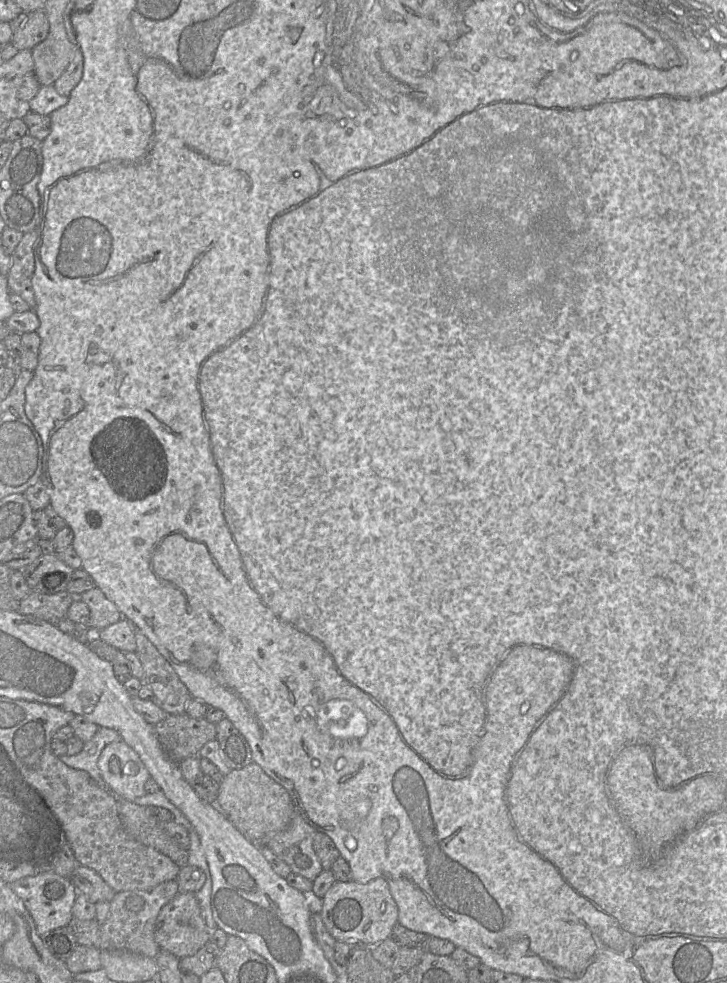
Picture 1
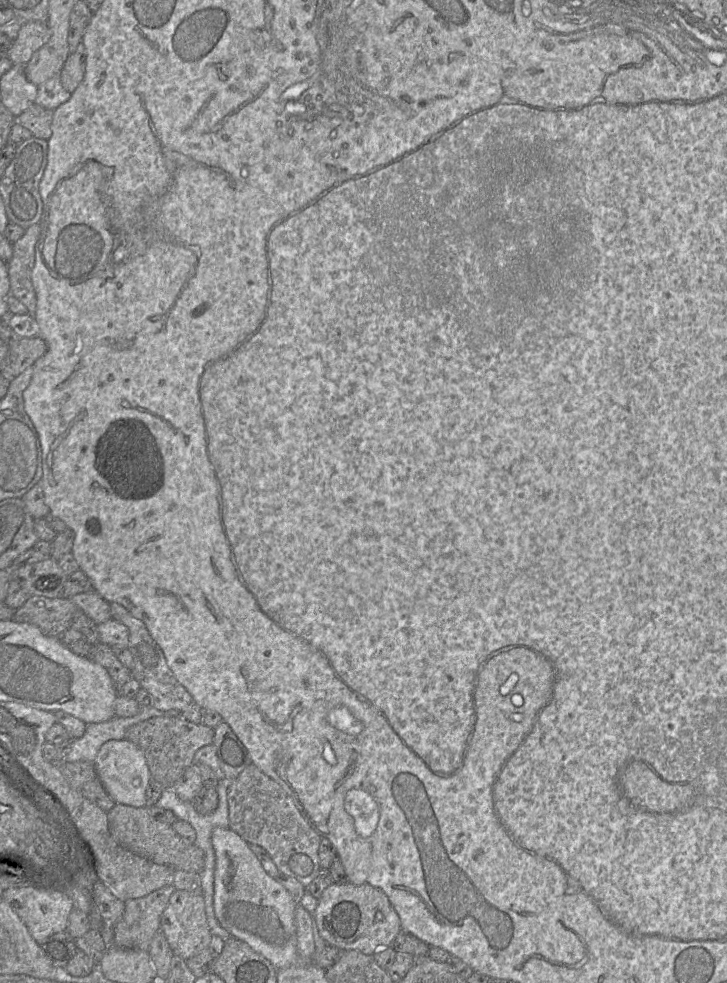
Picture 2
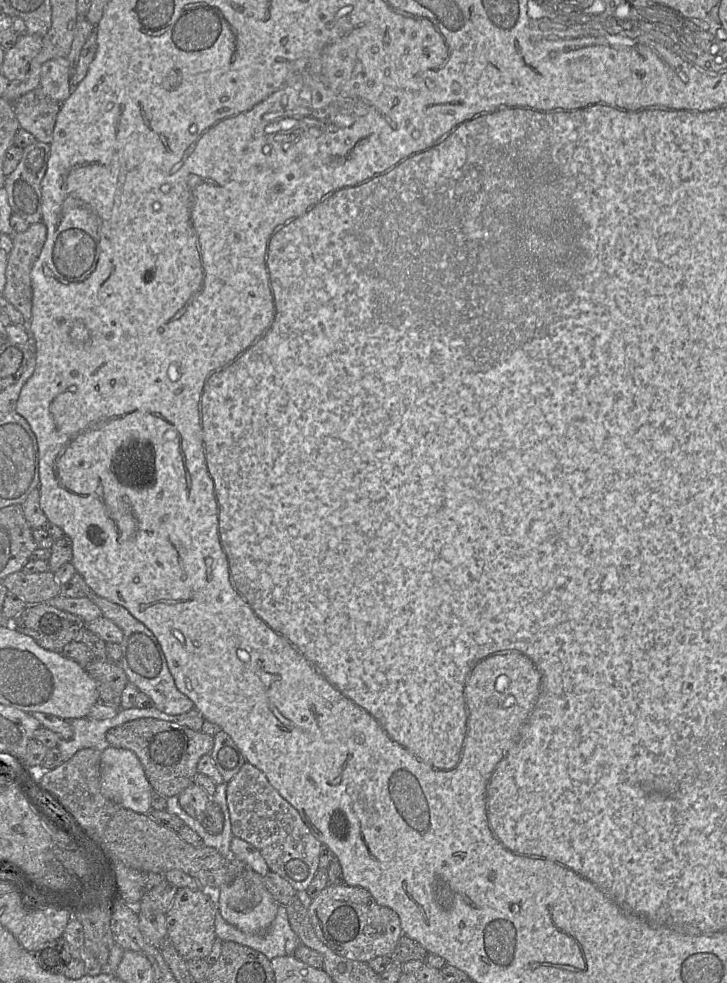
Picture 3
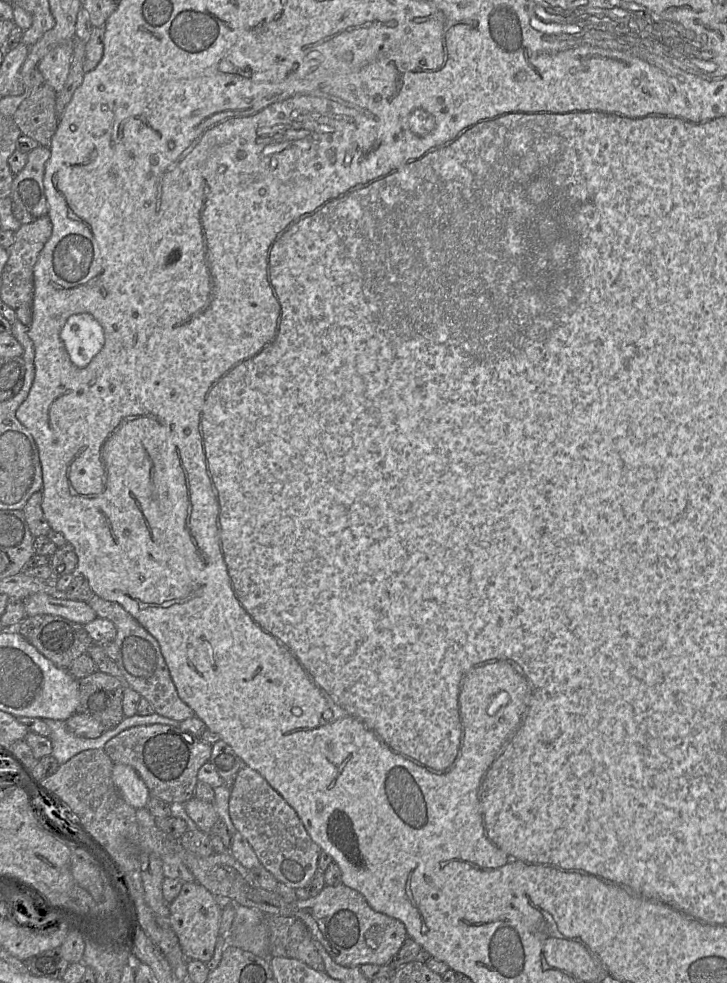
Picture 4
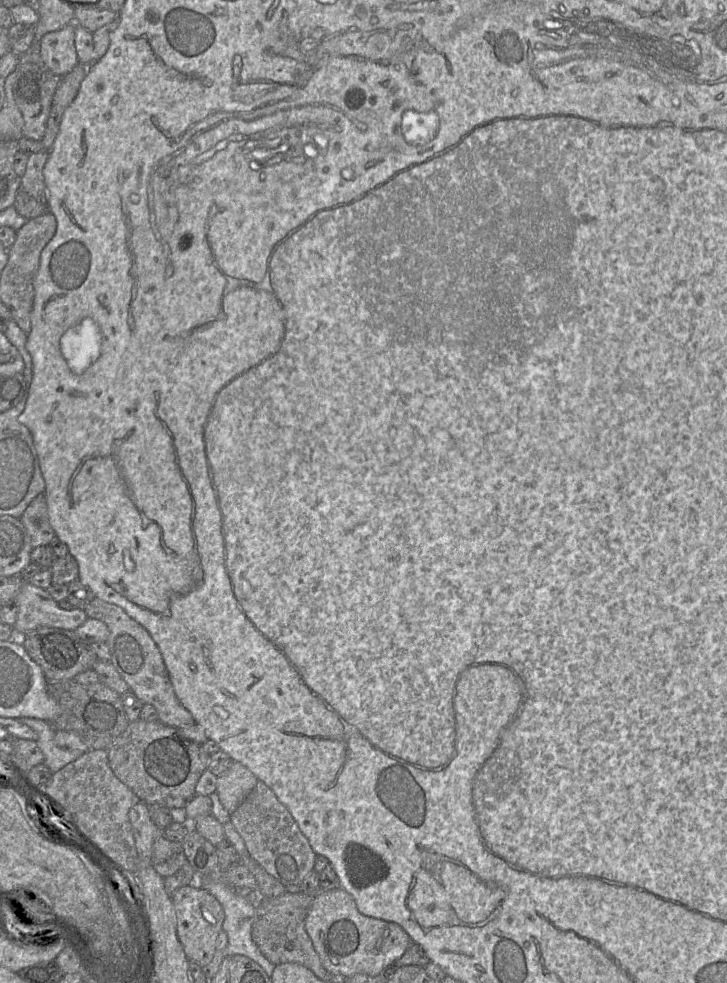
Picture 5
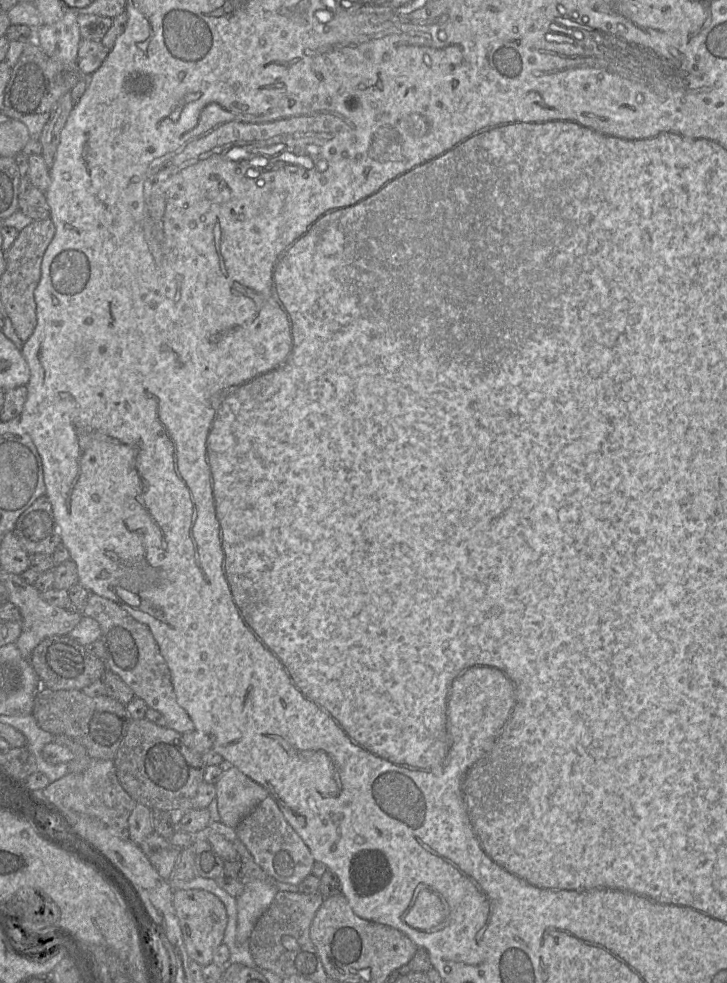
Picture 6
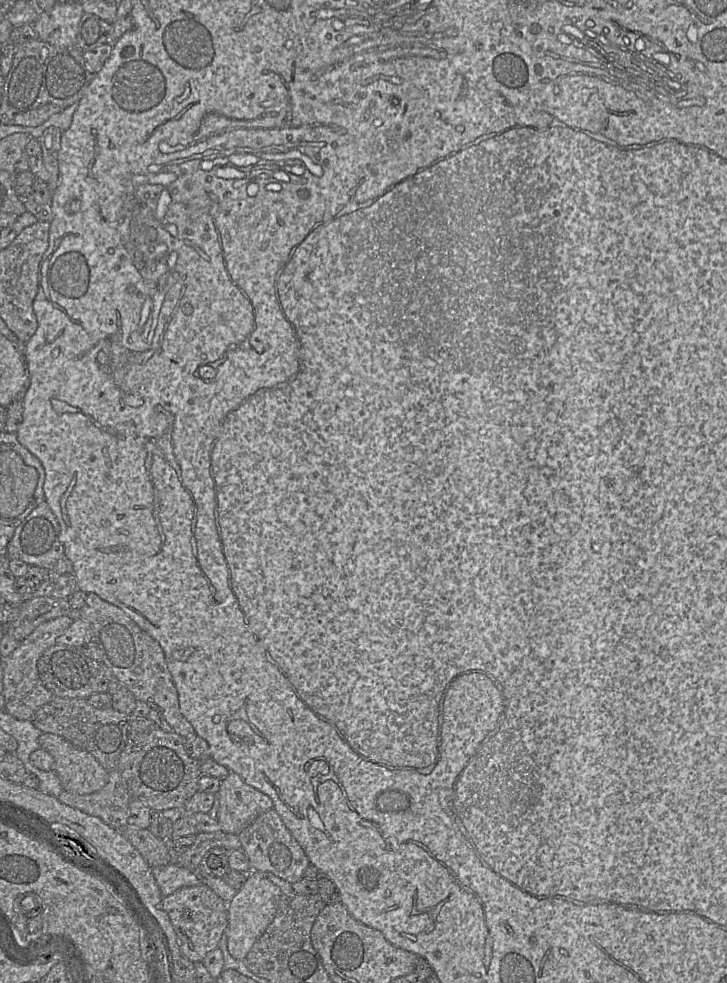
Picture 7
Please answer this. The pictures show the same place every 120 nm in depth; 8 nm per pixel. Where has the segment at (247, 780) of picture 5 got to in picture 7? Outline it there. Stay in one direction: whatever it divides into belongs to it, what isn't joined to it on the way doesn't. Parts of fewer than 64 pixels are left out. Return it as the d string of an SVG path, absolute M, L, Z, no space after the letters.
M229 771L229 774L221 779L217 798L220 801L217 820L221 831L230 834L238 835L255 818L274 808L273 801L269 796L247 784L233 771Z

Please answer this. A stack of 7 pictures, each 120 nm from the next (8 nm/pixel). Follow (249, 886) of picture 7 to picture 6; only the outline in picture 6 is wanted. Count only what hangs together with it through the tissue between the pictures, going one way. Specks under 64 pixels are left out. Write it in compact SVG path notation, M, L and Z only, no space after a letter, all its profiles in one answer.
M246 880L244 890L236 898L237 941L249 941L251 933L262 914L273 902L278 889L271 882Z

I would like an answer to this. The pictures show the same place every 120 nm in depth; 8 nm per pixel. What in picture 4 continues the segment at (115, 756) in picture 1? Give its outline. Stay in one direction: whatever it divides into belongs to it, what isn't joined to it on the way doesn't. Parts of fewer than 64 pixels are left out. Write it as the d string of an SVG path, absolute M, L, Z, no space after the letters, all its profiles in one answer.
M113 765L112 780L121 797L134 809L147 807L149 791L137 772L128 765Z

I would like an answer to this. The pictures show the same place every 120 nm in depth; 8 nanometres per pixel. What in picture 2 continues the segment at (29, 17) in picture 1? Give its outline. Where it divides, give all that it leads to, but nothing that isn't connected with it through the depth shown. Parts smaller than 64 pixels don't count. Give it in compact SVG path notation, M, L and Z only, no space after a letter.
M21 22L17 38L12 42L6 56L13 65L26 65L32 55L50 39L47 22Z

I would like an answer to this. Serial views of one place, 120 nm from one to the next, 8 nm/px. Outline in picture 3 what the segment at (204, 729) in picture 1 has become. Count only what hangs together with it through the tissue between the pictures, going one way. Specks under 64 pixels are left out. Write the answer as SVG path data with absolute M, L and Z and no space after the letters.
M140 718L112 728L106 733L106 739L111 747L135 753L152 790L165 798L178 796L195 782L199 759L210 754L214 747L214 737L202 731L155 718Z

